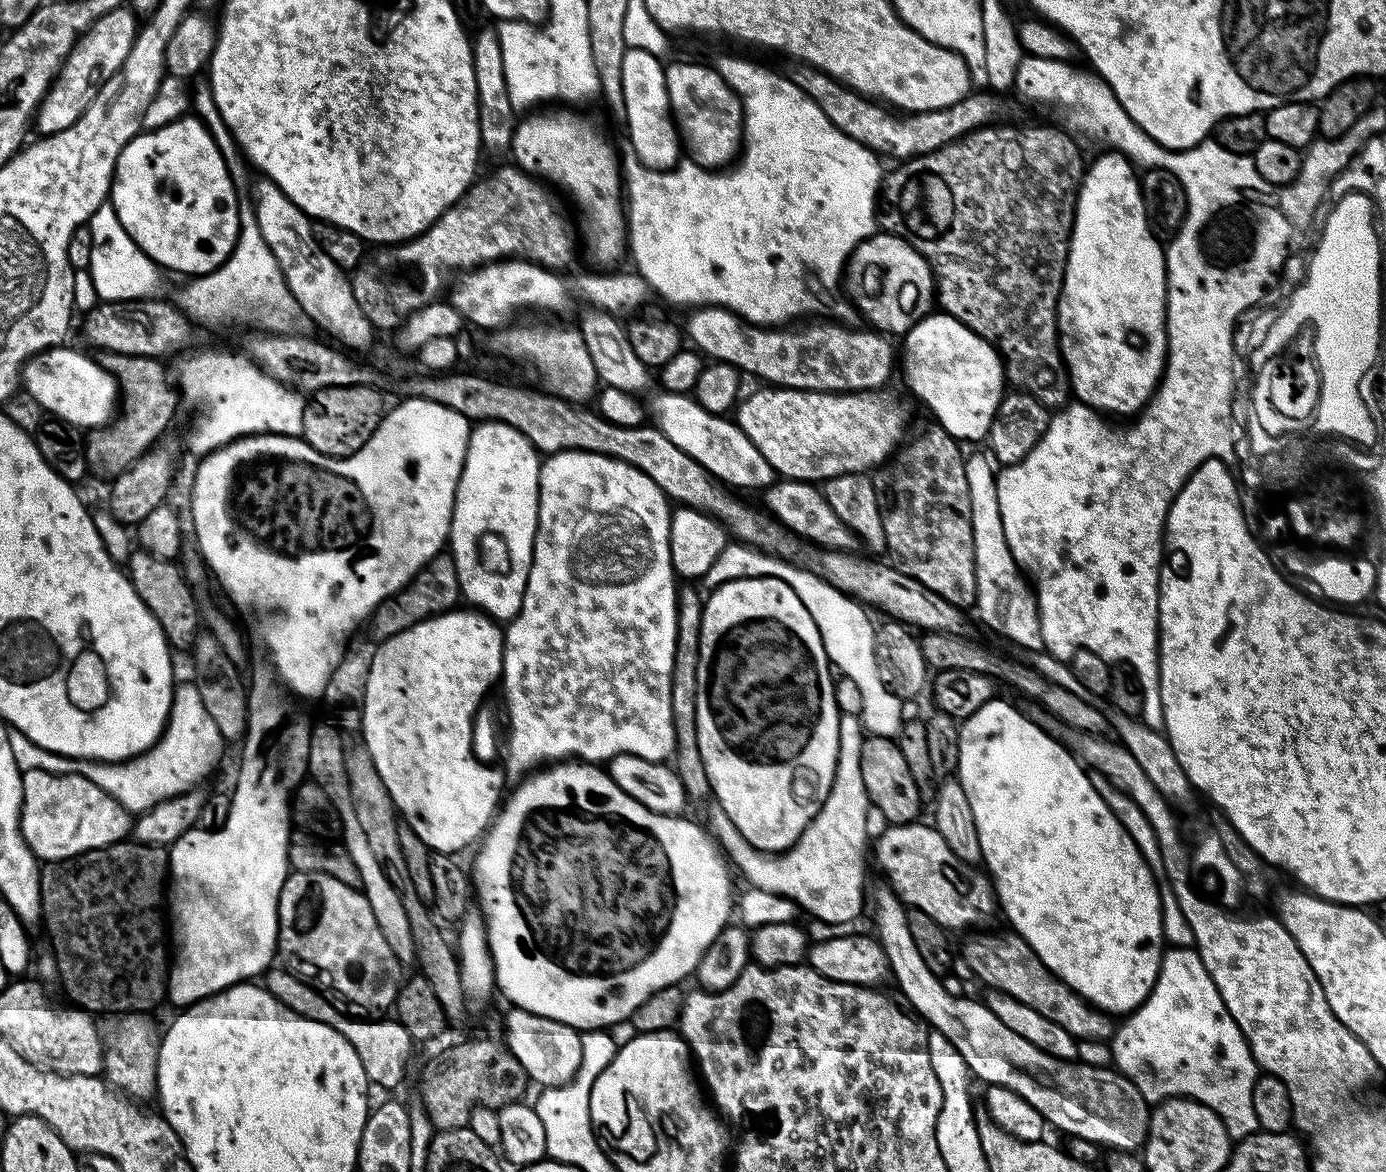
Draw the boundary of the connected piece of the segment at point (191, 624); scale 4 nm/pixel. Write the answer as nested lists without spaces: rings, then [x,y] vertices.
[[[143,550],[133,551],[131,560],[126,565],[130,579],[138,598],[154,614],[164,630],[173,649],[184,648],[193,643],[197,635],[196,629],[196,600],[192,597],[194,588],[185,580],[181,565],[171,560],[160,560]]]

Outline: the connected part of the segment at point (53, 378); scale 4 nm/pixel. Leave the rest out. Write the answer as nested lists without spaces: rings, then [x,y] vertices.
[[[53,346],[37,352],[24,368],[24,384],[28,392],[55,419],[74,424],[81,430],[91,430],[108,423],[108,407],[118,400],[118,385],[91,355],[83,356],[72,348]]]

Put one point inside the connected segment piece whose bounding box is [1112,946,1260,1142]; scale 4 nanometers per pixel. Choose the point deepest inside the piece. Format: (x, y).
(1181, 1042)

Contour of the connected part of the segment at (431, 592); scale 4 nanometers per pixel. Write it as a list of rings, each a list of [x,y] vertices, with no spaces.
[[[441,554],[435,556],[429,564],[425,564],[420,572],[407,584],[401,588],[395,596],[387,596],[376,605],[371,617],[372,636],[376,642],[389,640],[399,632],[405,632],[408,628],[420,624],[433,614],[443,614],[457,607],[456,599],[461,599],[462,593],[456,564],[452,561],[451,555]]]

